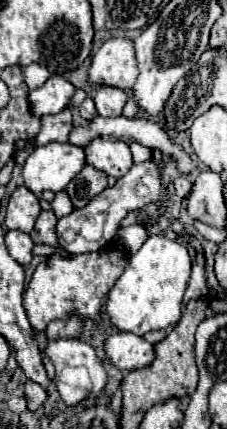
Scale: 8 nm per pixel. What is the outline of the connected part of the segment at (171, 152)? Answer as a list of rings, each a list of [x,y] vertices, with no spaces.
[[[96,116],[92,122],[88,122],[88,126],[74,128],[74,132],[70,132],[68,142],[74,146],[84,146],[94,136],[108,136],[116,140],[136,140],[142,146],[148,146],[164,156],[170,156],[182,174],[192,172],[192,160],[176,144],[172,144],[166,130],[152,120],[124,118],[124,116],[116,116],[116,118]]]

